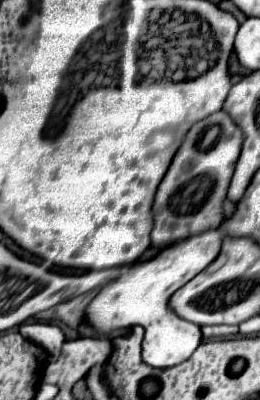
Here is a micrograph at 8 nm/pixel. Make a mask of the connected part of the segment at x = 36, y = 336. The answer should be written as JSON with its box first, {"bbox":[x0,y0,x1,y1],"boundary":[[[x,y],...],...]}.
{"bbox":[18,322,64,358],"boundary":[[[36,322],[36,324],[22,324],[18,330],[20,330],[20,334],[22,334],[26,340],[30,340],[30,342],[34,342],[36,346],[44,348],[44,350],[50,352],[54,358],[60,354],[60,346],[62,346],[62,342],[64,342],[64,332],[62,332],[58,326]]]}

